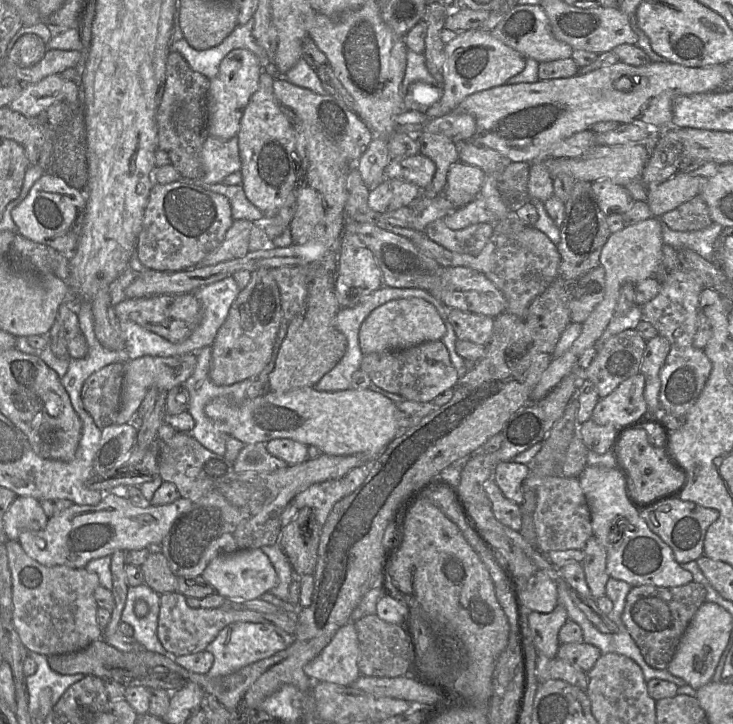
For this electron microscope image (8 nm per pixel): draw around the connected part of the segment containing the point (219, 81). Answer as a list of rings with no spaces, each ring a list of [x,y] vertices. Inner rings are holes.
[[[235,49],[221,61],[218,74],[210,79],[207,93],[208,134],[228,140],[238,133],[240,120],[250,97],[258,89],[264,69],[258,57],[247,49]]]

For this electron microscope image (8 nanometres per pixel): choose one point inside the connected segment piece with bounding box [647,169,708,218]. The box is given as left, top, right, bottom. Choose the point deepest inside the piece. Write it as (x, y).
(680, 188)

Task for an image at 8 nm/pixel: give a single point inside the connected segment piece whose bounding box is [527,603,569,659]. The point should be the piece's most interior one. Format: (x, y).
(544, 628)

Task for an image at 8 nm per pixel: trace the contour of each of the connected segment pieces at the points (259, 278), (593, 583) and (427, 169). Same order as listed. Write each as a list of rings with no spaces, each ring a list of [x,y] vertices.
[[[260,268],[251,272],[249,283],[232,303],[211,345],[211,381],[219,386],[228,386],[256,378],[271,359],[282,318],[280,291],[270,269]]]
[[[593,535],[589,538],[584,548],[585,558],[582,567],[586,582],[590,588],[593,599],[606,595],[606,584],[610,578],[606,569],[606,548]]]
[[[421,154],[403,158],[390,158],[384,170],[385,179],[401,179],[413,183],[421,190],[429,185],[435,174],[434,162]]]

